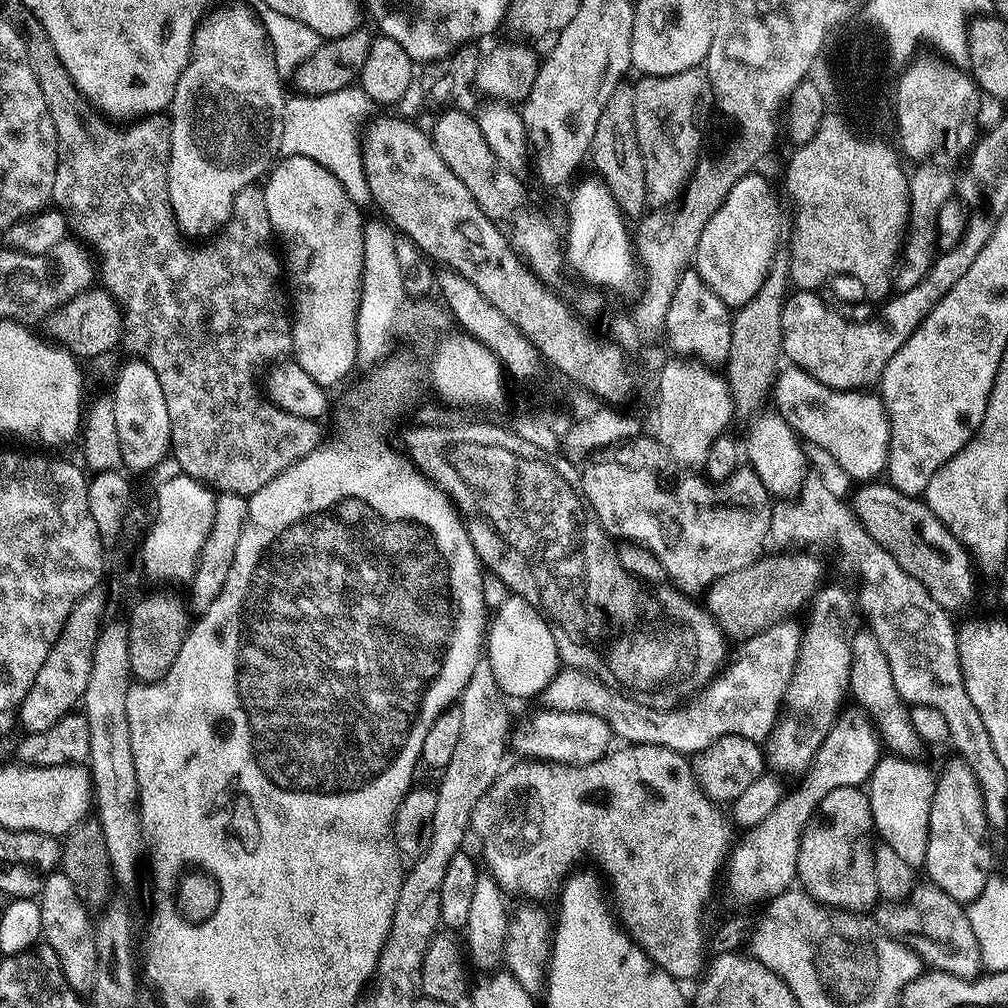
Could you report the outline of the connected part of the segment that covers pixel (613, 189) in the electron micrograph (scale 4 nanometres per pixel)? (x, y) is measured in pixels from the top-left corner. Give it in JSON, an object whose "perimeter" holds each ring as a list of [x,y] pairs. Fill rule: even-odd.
{"perimeter":[[[620,86],[605,95],[592,138],[590,164],[591,160],[596,167],[595,175],[608,187],[621,213],[628,218],[643,216],[649,207],[648,191],[646,170],[642,166],[642,154],[634,130],[634,94],[631,87]]]}

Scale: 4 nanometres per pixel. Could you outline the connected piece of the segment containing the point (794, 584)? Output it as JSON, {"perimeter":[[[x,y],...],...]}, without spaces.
{"perimeter":[[[788,552],[785,556],[765,554],[750,566],[715,580],[706,592],[706,610],[729,641],[743,642],[754,634],[762,634],[762,630],[770,630],[770,626],[785,618],[795,617],[792,615],[816,595],[819,580],[820,566],[806,552]]]}

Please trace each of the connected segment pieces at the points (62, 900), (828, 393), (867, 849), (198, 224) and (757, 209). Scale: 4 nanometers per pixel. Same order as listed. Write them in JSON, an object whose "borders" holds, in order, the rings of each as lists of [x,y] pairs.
{"borders":[[[[57,870],[44,879],[38,897],[42,914],[42,940],[58,954],[66,982],[76,993],[91,993],[98,954],[94,954],[94,920],[88,916],[90,909],[78,898],[78,890],[63,870]]],[[[795,366],[781,367],[775,375],[775,383],[771,387],[770,400],[776,403],[775,415],[781,416],[801,441],[822,446],[846,470],[856,482],[872,482],[876,476],[885,471],[888,455],[888,415],[884,412],[884,401],[879,395],[868,390],[853,390],[842,392],[838,388],[831,388],[818,382],[809,372],[803,372]]],[[[860,786],[830,790],[800,835],[796,880],[803,891],[826,908],[868,914],[880,900],[874,858],[872,807],[867,791]]],[[[242,2],[224,4],[221,8],[216,8],[211,12],[212,9],[196,25],[196,33],[192,36],[192,56],[178,78],[178,86],[174,90],[174,96],[170,103],[172,125],[170,126],[170,158],[168,159],[168,197],[172,213],[176,215],[176,224],[180,227],[181,233],[187,234],[189,237],[200,234],[211,235],[213,230],[219,229],[221,225],[227,223],[233,214],[237,196],[245,188],[255,185],[273,167],[272,155],[277,155],[280,147],[282,110],[286,99],[285,81],[278,74],[278,66],[274,62],[274,50],[270,46],[270,38],[255,12]]],[[[756,175],[744,176],[730,190],[722,207],[706,222],[694,257],[694,271],[732,310],[758,294],[780,244],[780,208],[776,196],[767,178]]]]}

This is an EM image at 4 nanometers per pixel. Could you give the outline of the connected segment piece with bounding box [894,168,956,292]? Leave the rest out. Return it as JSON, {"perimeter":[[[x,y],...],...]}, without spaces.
{"perimeter":[[[924,168],[916,174],[911,174],[909,183],[910,214],[905,241],[902,245],[903,262],[894,276],[895,289],[901,292],[913,289],[929,272],[929,268],[938,254],[939,247],[937,214],[945,202],[953,197],[956,190],[956,180],[953,174],[940,172],[940,170],[934,170],[934,168]]]}

